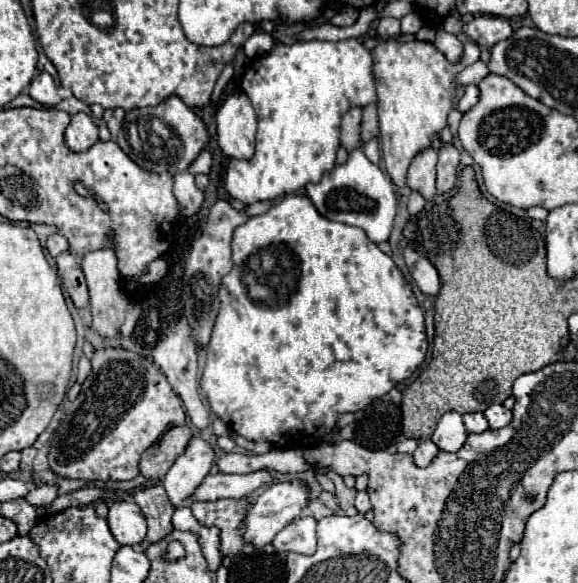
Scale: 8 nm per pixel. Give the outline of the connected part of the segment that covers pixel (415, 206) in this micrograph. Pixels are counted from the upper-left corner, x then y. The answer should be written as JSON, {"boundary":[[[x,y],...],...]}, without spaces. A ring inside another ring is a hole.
{"boundary":[[[410,192],[410,196],[408,196],[408,212],[414,216],[414,214],[418,214],[422,208],[424,208],[424,198],[422,198],[422,194],[420,192]]]}

